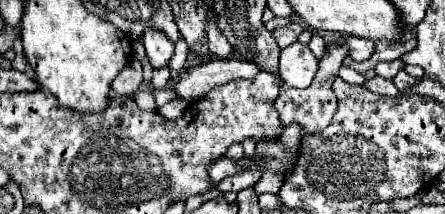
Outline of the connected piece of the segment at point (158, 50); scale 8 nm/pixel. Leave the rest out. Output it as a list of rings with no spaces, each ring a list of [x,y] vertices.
[[[148,28],[142,36],[142,44],[146,48],[148,60],[150,60],[154,70],[160,70],[160,68],[168,66],[168,60],[174,54],[174,44],[162,32],[158,32],[154,28]]]

